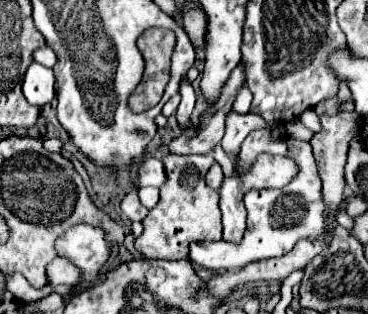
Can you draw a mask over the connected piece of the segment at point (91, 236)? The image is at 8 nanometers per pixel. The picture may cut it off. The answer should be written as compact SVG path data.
M77 225L71 231L67 231L63 237L57 239L57 251L61 257L67 257L73 265L83 269L83 283L79 283L79 287L87 287L97 279L99 267L107 261L109 257L109 243L103 237L103 231L91 227L91 225Z

